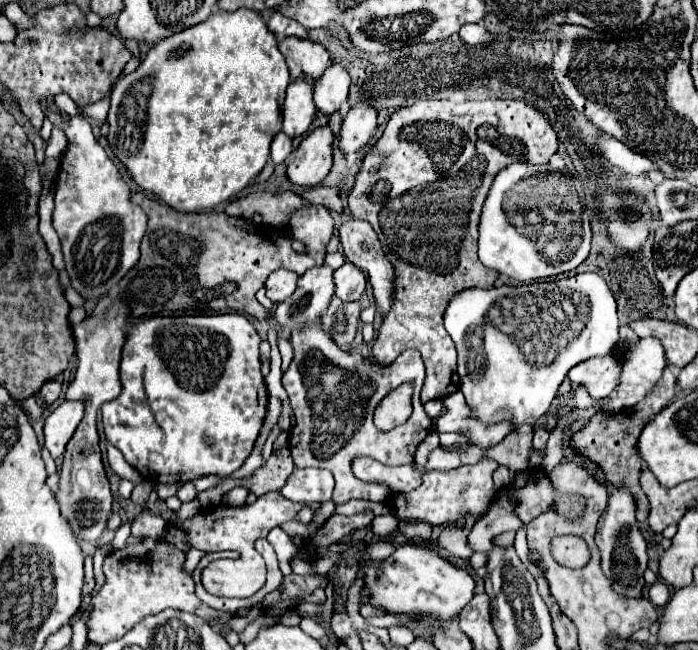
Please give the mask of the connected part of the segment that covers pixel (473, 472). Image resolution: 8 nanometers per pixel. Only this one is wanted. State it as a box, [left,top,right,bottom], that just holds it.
[390,460,498,526]

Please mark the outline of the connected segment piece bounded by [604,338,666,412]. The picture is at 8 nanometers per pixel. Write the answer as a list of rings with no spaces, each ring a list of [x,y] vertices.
[[[656,338],[640,340],[632,352],[624,354],[624,360],[620,384],[604,398],[604,410],[620,412],[622,408],[632,408],[636,402],[642,402],[662,378],[666,366],[664,348]]]

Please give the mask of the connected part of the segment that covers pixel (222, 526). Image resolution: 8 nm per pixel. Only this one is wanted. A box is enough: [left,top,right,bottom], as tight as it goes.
[162,492,322,554]

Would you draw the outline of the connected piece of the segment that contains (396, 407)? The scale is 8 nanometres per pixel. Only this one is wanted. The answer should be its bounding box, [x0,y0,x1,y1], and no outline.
[373,384,412,432]

